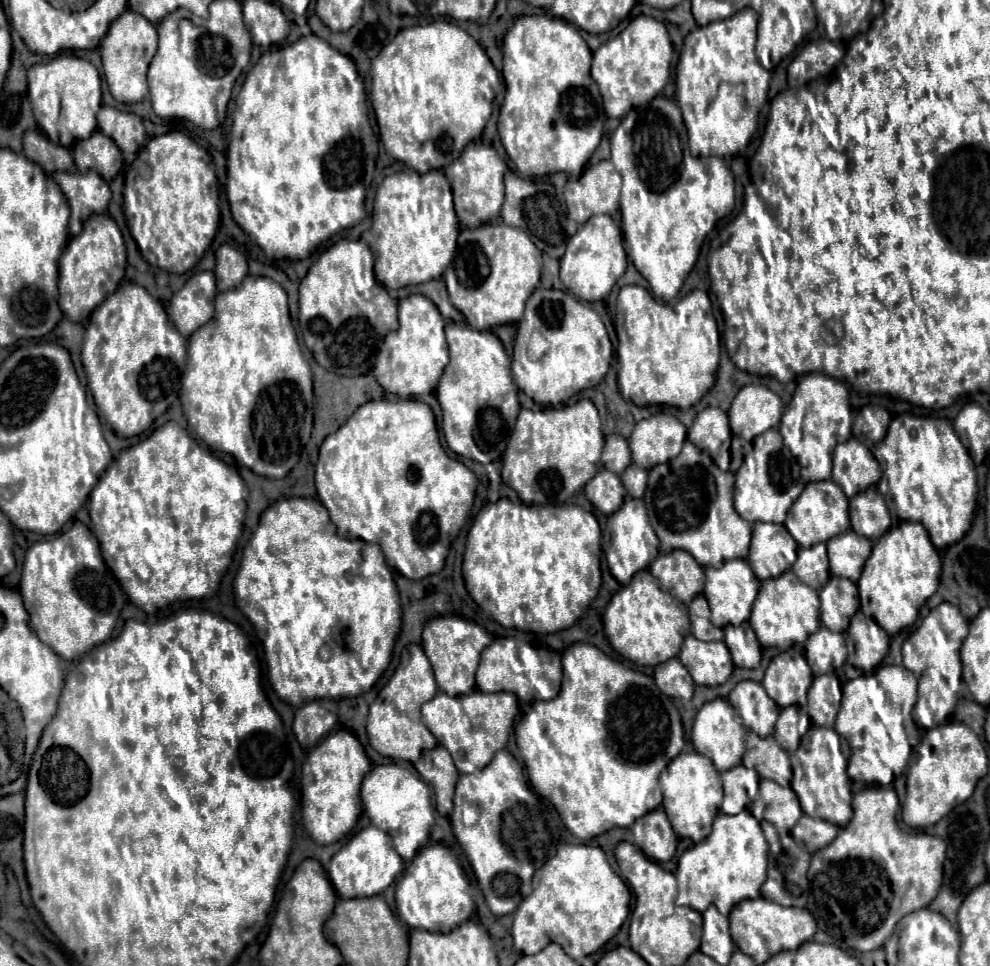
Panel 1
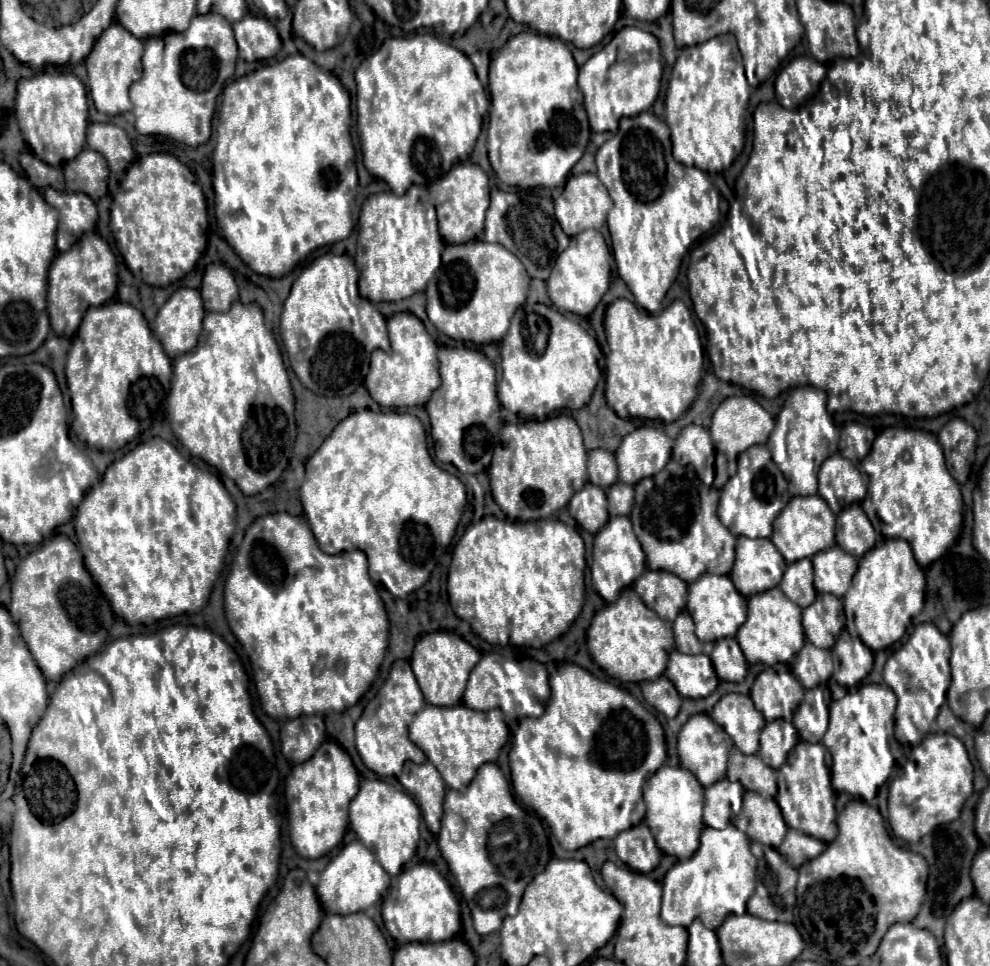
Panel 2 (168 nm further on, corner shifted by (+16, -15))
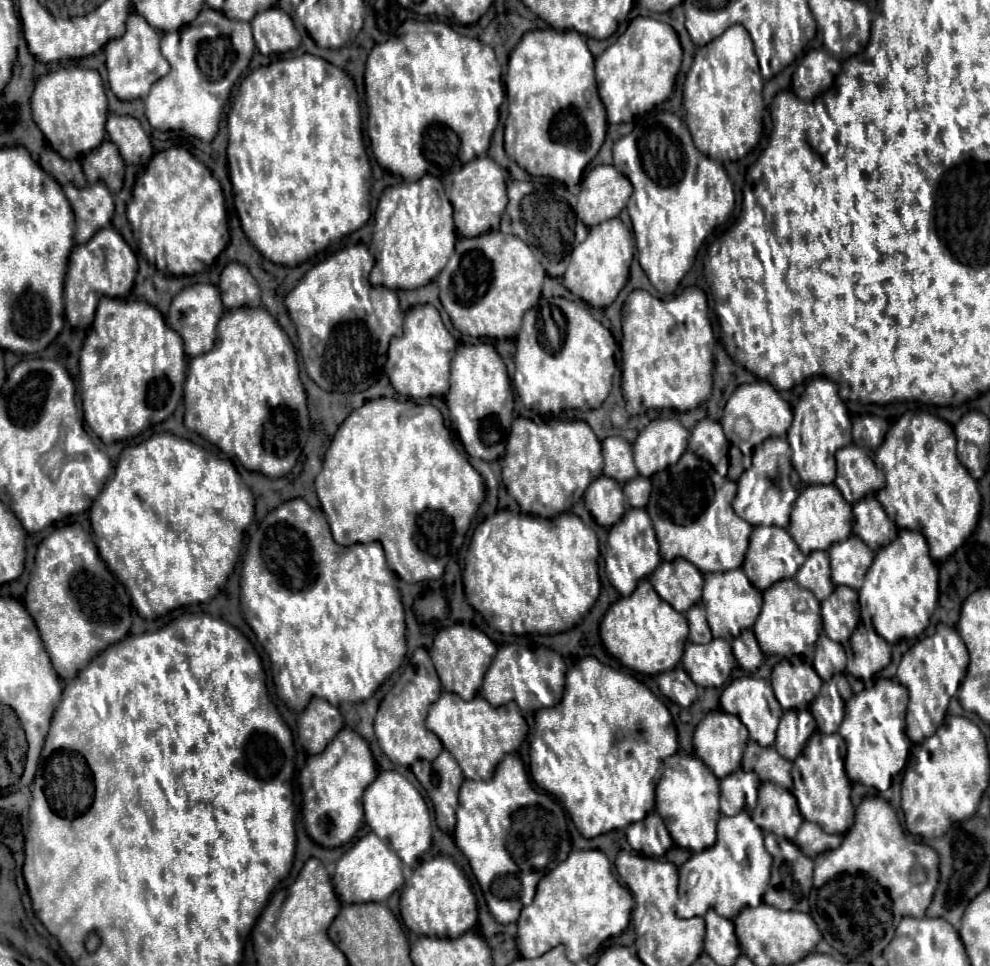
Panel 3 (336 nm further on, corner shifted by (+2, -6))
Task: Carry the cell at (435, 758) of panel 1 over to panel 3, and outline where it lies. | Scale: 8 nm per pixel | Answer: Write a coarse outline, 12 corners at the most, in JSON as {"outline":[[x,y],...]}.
{"outline":[[448,751],[412,771],[452,833],[464,775]]}

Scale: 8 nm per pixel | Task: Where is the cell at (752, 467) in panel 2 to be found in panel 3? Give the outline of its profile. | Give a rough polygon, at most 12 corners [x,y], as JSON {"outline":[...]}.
{"outline":[[786,439],[752,455],[756,487],[732,507],[750,525],[786,527],[800,493]]}

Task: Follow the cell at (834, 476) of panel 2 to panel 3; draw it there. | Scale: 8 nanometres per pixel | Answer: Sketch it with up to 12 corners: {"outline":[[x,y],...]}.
{"outline":[[862,447],[836,453],[834,485],[848,503],[884,487],[884,475]]}

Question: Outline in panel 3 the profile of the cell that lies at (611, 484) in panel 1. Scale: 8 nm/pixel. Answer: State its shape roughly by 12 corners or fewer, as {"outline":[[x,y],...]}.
{"outline":[[594,479],[584,505],[602,527],[624,515],[622,485]]}

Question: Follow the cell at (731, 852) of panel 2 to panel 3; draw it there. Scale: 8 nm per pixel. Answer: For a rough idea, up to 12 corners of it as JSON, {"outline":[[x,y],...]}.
{"outline":[[746,811],[678,871],[676,915],[758,907],[772,855]]}

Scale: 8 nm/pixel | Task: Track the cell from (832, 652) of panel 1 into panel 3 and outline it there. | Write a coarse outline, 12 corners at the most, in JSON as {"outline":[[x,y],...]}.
{"outline":[[818,637],[814,669],[830,681],[854,655],[848,643]]}

